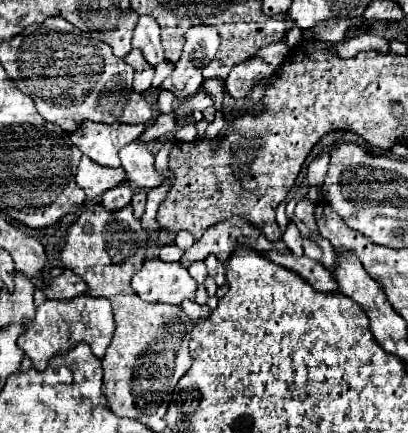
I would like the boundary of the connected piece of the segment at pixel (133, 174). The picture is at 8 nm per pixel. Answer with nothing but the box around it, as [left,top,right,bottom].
[119,140,163,188]

